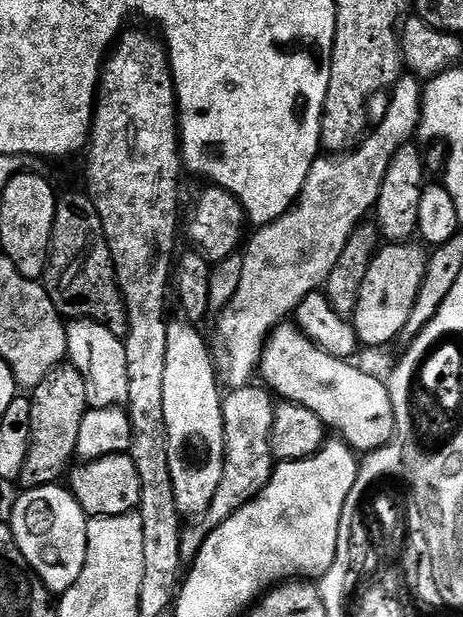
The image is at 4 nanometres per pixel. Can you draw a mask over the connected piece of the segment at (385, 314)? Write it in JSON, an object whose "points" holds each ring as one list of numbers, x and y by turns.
{"points":[[386,243,375,253,364,287,360,287,360,303,356,303,352,318,363,346,386,345,402,337,402,328,408,323,408,315,412,315,416,295,420,295,420,283,426,274,428,260,427,250,421,244,414,244]]}

